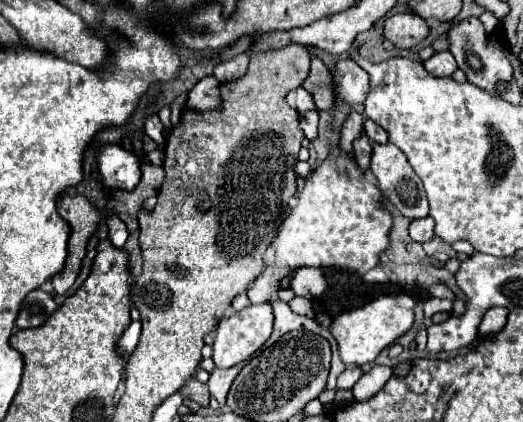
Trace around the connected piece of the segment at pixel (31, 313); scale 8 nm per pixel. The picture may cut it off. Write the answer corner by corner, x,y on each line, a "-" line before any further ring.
42,289
32,291
22,301
22,307
16,319
16,329
28,329
28,327
42,325
42,321
46,321
56,311
56,307
58,305
50,293
44,293

